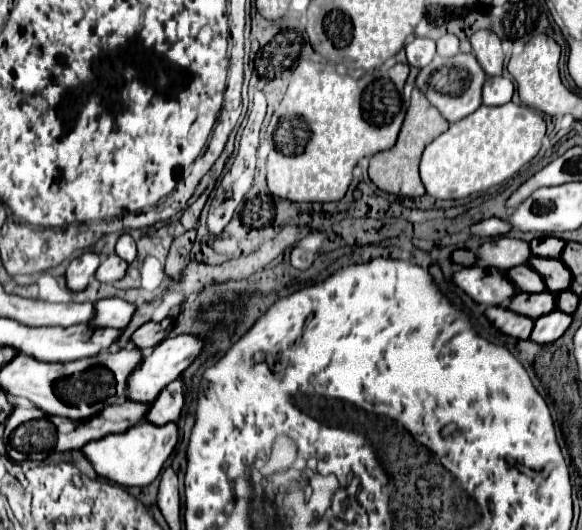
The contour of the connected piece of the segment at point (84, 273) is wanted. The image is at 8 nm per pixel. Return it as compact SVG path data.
M84 253L84 255L76 257L66 269L66 287L74 293L86 289L90 277L96 273L98 265L100 265L100 259L96 253Z

